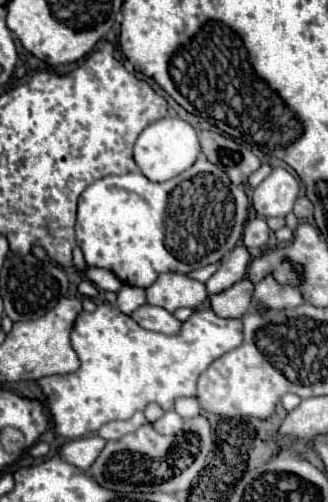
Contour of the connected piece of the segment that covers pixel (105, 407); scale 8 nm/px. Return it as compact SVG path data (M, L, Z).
M103 303L95 311L81 311L71 331L71 345L81 359L81 367L69 375L41 377L39 385L45 395L47 409L53 417L53 429L63 439L79 439L97 433L97 429L115 419L129 419L135 411L143 411L149 403L161 405L165 411L173 409L175 399L195 397L199 375L223 353L235 349L243 341L241 319L221 319L211 309L193 311L187 321L181 323L177 335L163 335L141 329L129 315L121 313L115 305Z

